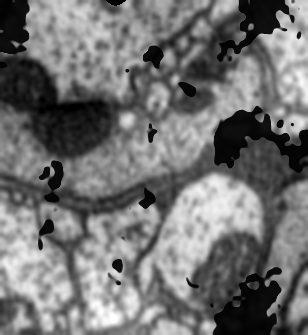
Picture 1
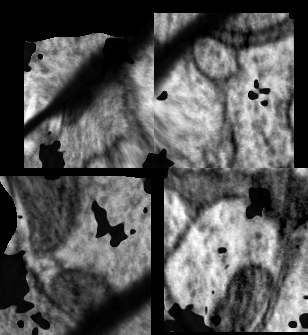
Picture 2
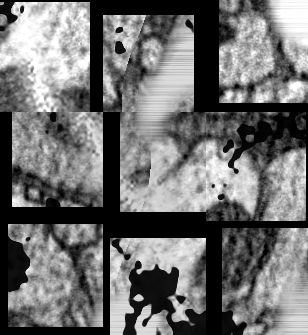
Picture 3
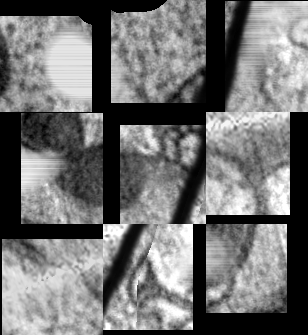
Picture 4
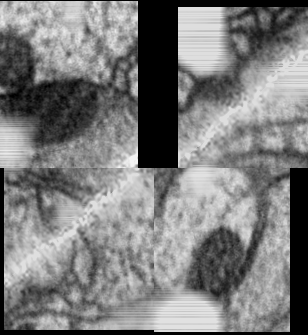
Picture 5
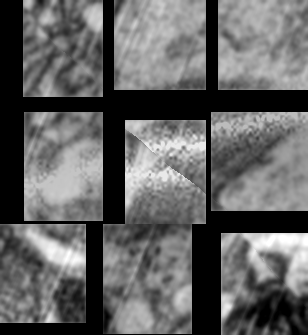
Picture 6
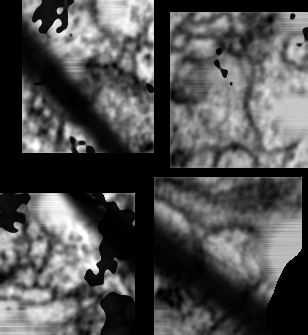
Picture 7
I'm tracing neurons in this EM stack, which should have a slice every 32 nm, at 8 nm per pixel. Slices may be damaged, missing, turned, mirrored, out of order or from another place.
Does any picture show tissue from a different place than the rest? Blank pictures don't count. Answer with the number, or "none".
6

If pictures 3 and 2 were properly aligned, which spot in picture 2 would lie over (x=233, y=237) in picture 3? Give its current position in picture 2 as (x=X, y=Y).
(x=239, y=293)

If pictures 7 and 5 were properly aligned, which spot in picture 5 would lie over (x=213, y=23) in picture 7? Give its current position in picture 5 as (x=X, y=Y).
(x=242, y=20)

